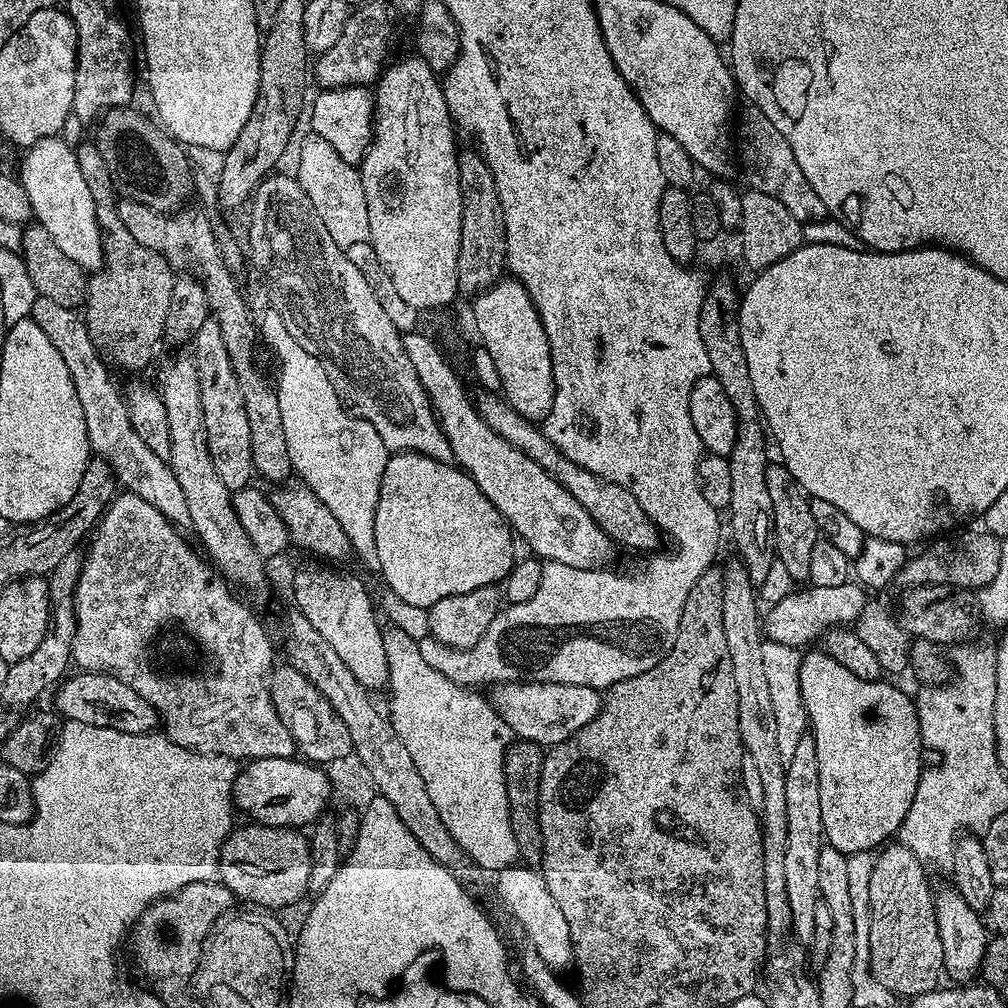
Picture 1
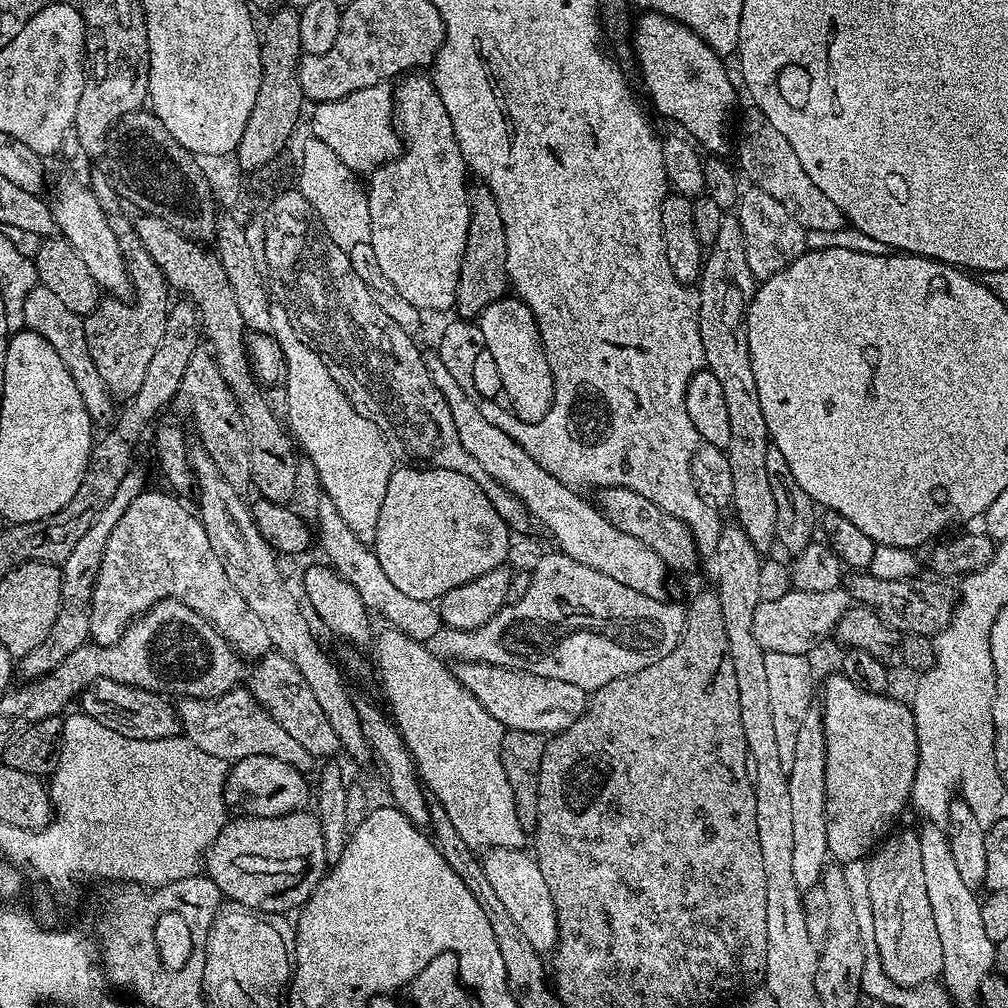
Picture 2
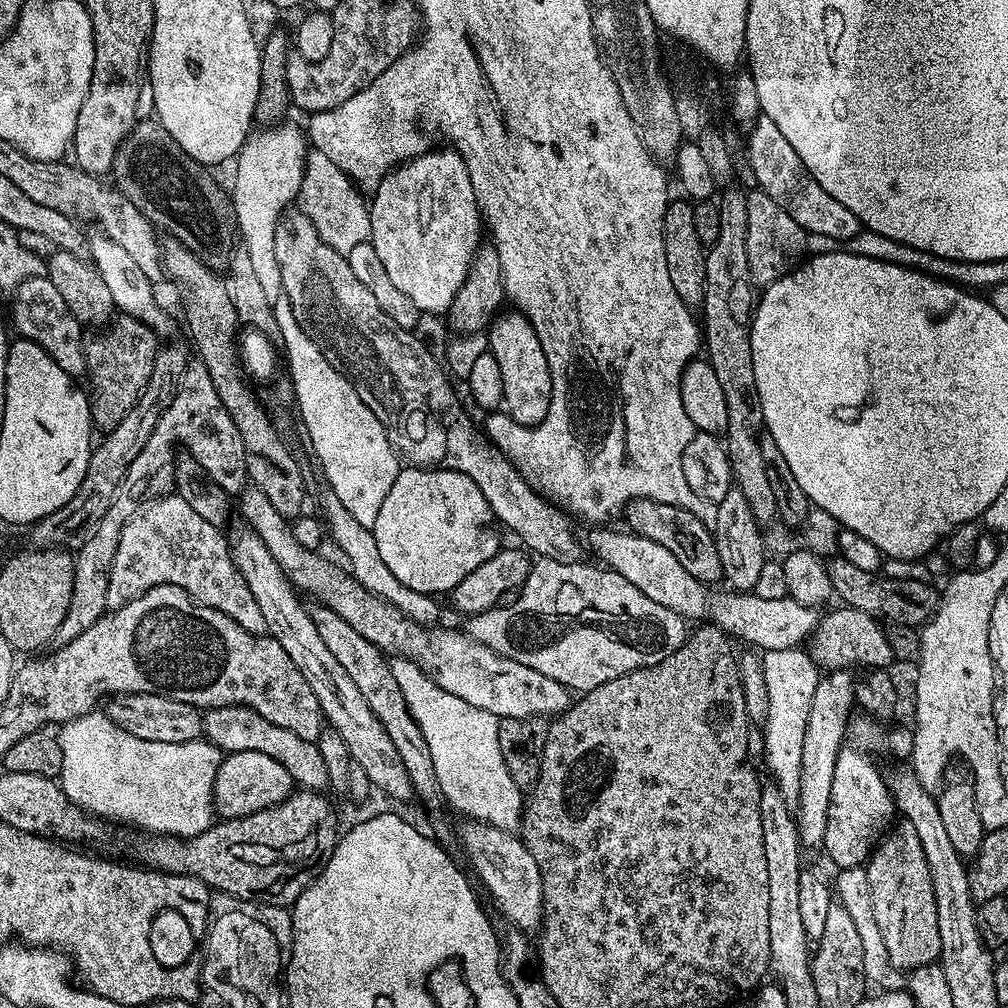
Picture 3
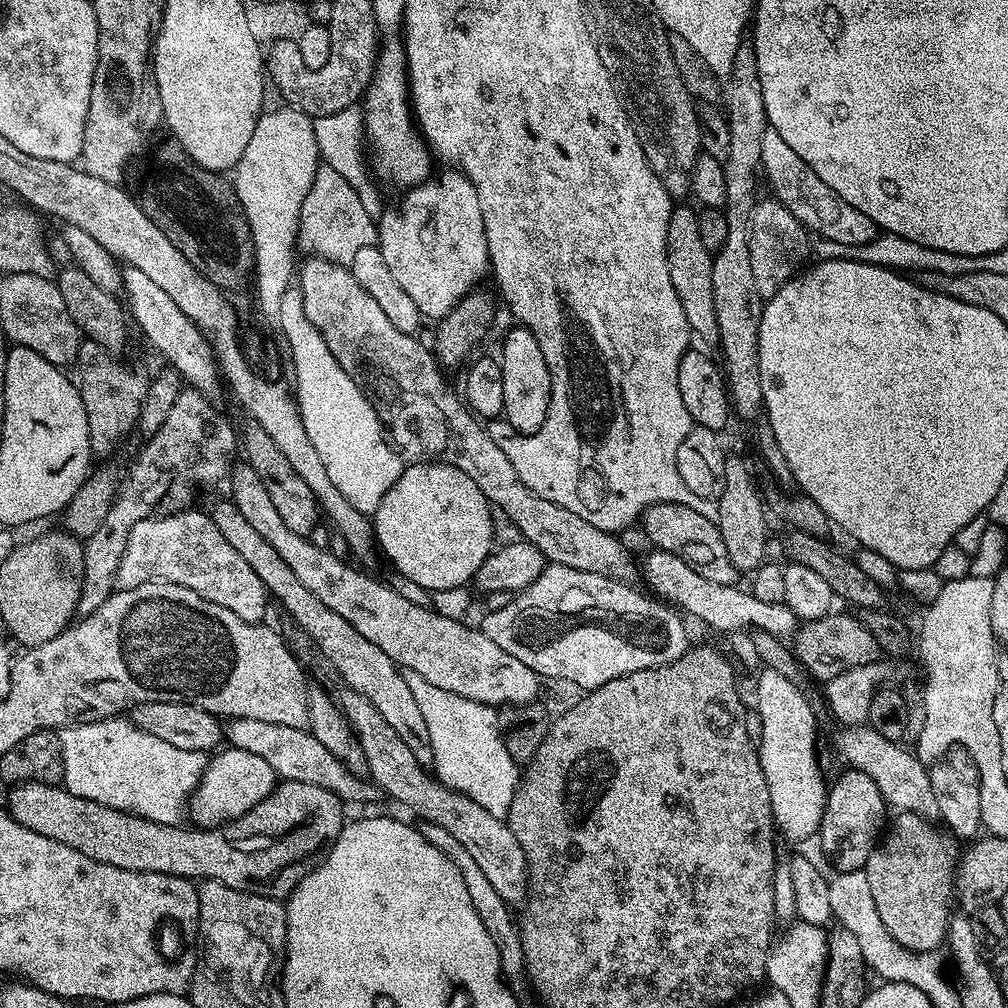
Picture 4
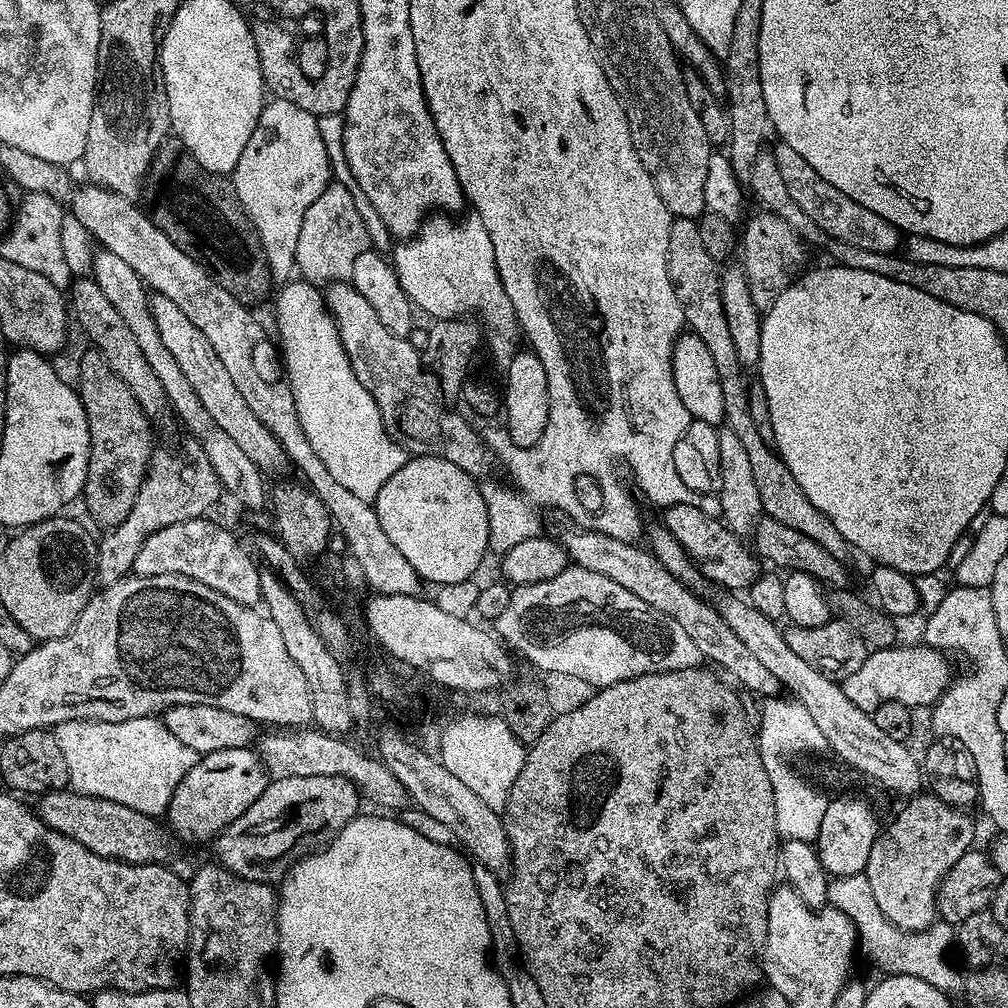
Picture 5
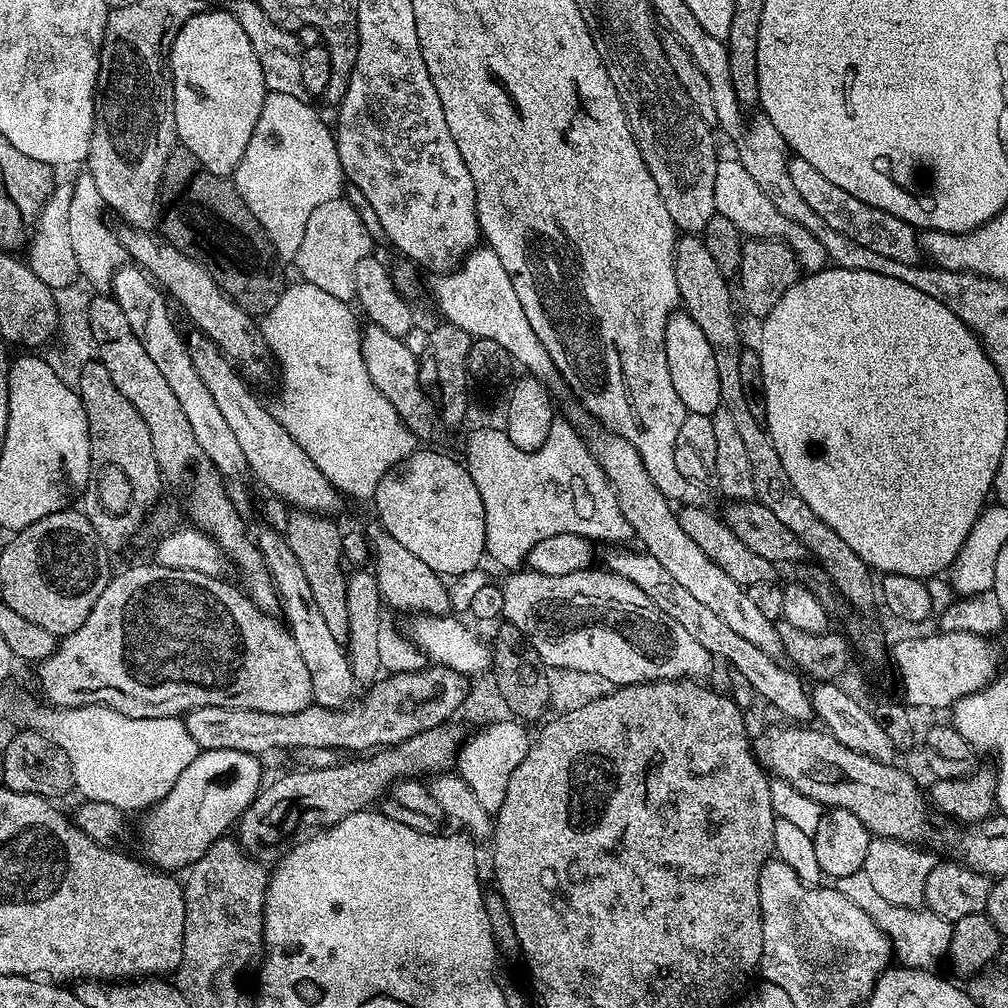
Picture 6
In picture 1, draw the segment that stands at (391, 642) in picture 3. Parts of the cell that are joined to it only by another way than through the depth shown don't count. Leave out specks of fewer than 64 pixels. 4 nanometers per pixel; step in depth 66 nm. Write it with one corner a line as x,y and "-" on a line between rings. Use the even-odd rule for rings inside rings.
520,682
515,686
500,686
490,696
497,714
510,726
513,737
529,740
541,746
566,742
578,730
589,724
600,712
602,692
590,686
570,686
558,682

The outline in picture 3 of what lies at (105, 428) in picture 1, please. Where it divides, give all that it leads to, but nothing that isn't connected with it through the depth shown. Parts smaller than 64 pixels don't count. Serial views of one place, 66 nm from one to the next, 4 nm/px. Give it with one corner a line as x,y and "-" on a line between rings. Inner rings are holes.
47,275
30,278
28,281
18,285
11,293
12,299
12,320
10,324
16,328
21,337
46,350
62,370
73,378
83,377
86,373
86,360
84,358
84,338
85,329
76,321
74,314
66,307
66,302
62,302
62,294
58,294
58,289
54,282
48,280

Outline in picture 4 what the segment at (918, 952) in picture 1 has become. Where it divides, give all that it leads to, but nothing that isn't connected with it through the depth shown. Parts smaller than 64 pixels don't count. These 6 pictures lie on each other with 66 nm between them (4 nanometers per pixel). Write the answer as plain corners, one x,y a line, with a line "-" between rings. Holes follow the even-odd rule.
902,812
895,818
864,863
863,870
886,930
910,951
934,952
948,935
948,900
950,904
954,896
958,848
956,852
957,845
951,835
939,836
932,829
935,827
918,814

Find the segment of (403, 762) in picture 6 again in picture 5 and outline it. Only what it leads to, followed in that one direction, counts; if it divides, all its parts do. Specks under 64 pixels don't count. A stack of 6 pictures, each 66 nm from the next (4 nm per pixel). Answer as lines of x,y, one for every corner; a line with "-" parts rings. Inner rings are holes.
292,777
272,780
258,802
215,837
220,867
259,884
279,885
299,860
321,848
356,819
362,797
345,777

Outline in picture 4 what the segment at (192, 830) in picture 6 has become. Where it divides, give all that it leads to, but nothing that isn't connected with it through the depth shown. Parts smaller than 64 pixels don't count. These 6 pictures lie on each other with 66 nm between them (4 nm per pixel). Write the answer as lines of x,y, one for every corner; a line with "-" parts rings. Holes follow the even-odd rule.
225,747
209,759
198,786
192,791
192,799
187,806
190,820
192,816
191,823
198,828
219,828
221,824
242,818
242,814
254,810
258,802
266,799
277,783
278,775
266,759
249,750

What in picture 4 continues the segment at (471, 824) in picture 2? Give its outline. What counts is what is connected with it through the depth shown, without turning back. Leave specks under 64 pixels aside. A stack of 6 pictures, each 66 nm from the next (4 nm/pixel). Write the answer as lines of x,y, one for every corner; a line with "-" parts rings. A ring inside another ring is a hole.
410,670
405,671
405,680
428,726
433,748
431,767
436,779
478,802
482,810
490,810
490,814
501,818
507,817
522,772
516,760
510,758
510,750
506,750
500,736
497,709
434,686
426,682
422,674

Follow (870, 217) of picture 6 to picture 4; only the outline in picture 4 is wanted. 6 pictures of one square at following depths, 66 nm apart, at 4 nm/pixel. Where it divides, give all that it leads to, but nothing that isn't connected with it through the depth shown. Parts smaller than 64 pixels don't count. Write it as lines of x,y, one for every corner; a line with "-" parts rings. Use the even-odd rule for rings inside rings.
771,126
762,134
762,156
760,158
760,168
762,176
768,179
768,184
772,187
771,195
780,201
798,222
808,229
809,233
815,234
819,239
830,242
842,242
845,248
850,246
862,246
870,242
878,235
878,229
874,221
866,218
862,210
854,210
850,202
838,198
786,142
782,142
782,134
778,134

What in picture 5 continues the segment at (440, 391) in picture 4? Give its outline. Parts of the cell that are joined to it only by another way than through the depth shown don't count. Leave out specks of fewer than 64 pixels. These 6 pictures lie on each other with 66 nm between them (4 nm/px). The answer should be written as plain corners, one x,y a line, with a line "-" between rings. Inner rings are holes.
333,282
327,285
323,295
328,313
336,320
336,329
350,358
350,366
358,382
362,382
370,398
377,403
389,435
398,440
412,456
446,458
446,462
462,466
466,474
483,478
494,465
492,451
483,435
468,425
467,415
459,416
443,408
435,395
432,397
424,392
424,383
430,380
430,376
421,349
417,345
415,348
409,337
390,334
390,330
382,326
378,314
374,314
374,306
370,306
370,302
358,294
351,282
-
571,522
565,525
560,536
558,535
558,543
560,547
567,550
569,561
575,567
594,570
594,574
602,574
610,578
610,582
618,582
618,586
630,590
630,594
638,594
638,598
642,598
646,606
654,606
654,610
674,618
674,622
678,622
678,626
682,626
682,630
690,634
690,642
698,646
701,657
705,661
713,660
708,662
715,665
721,673
729,672
733,676
731,679
741,689
744,687
748,692
757,692
760,698
772,698
781,691
778,678
774,678
774,674
770,674
770,670
766,670
766,666
762,666
762,662
758,662
758,658
750,654
749,648
740,641
738,634
734,634
734,630
726,626
719,611
713,605
711,608
710,605
699,600
692,593
695,591
689,585
676,580
670,570
666,570
666,566
658,562
658,558
651,550
644,546
639,548
636,542
595,532

